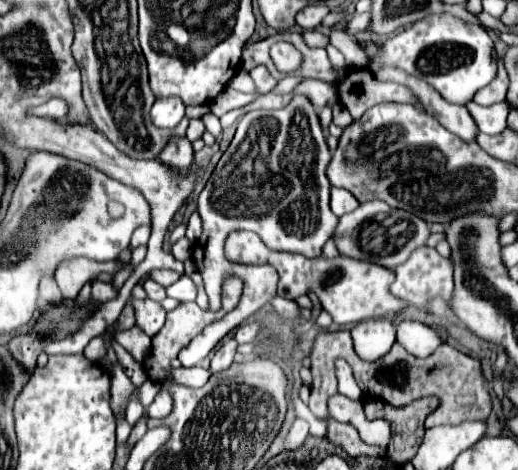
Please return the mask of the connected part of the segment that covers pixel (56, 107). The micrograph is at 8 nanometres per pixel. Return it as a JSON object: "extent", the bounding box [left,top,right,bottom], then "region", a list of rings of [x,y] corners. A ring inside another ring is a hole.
{"extent":[31,99,67,119],"region":[[[51,99],[51,101],[47,101],[45,105],[33,107],[33,109],[31,109],[31,115],[47,117],[47,119],[65,117],[65,115],[67,115],[67,103],[65,103],[65,101],[61,101],[61,99]]]}

